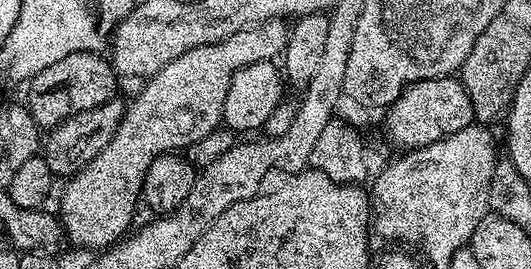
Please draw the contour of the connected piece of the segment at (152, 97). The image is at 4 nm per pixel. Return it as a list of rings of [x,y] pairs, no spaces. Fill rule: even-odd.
[[[283,19],[267,20],[265,24],[257,24],[255,28],[238,30],[225,40],[186,50],[186,54],[174,58],[174,62],[162,66],[162,70],[147,77],[145,84],[148,85],[133,98],[132,104],[130,100],[125,107],[124,117],[120,119],[114,138],[110,138],[110,142],[93,156],[85,168],[67,177],[65,184],[68,185],[60,196],[60,212],[58,211],[58,219],[66,240],[80,248],[96,248],[95,250],[104,250],[115,245],[133,227],[132,215],[136,212],[136,204],[138,208],[141,203],[144,179],[150,162],[154,162],[156,156],[191,149],[192,145],[217,131],[224,118],[226,94],[230,90],[234,74],[239,68],[245,68],[254,62],[275,61],[288,44],[289,31],[289,25]]]

